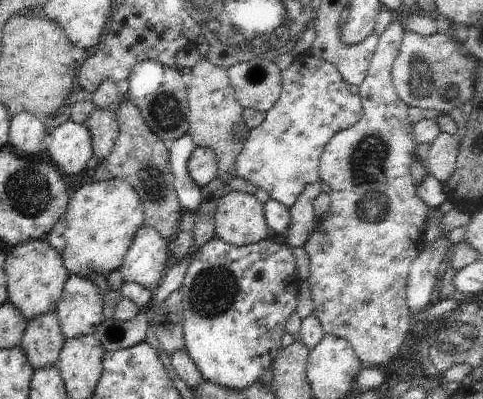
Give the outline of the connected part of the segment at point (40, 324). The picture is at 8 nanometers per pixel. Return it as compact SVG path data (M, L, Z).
M55 311L27 322L20 347L36 370L56 365L65 337Z

